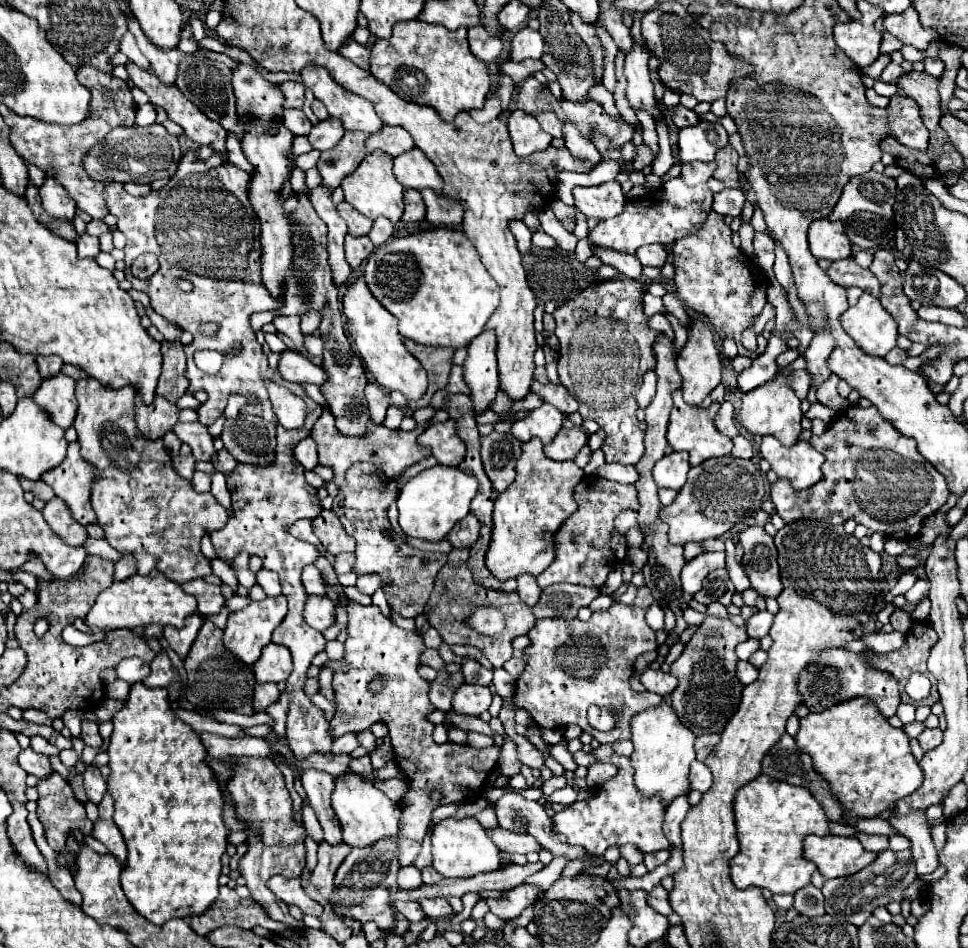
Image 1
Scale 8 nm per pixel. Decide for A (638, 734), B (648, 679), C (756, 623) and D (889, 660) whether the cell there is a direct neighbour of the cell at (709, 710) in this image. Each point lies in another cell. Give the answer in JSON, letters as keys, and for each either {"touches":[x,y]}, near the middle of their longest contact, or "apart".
{"A":{"touches":[679,719]},"B":{"touches":[676,684]},"C":{"touches":[746,631]},"D":"apart"}

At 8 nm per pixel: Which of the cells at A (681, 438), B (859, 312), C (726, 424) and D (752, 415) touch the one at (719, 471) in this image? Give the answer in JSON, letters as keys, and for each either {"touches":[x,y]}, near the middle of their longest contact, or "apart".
{"A":{"touches":[710,458]},"B":"apart","C":"apart","D":"apart"}

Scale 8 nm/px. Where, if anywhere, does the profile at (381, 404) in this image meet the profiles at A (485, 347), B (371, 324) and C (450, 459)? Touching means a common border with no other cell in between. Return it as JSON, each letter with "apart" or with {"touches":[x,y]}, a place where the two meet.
{"A":"apart","B":{"touches":[380,385]},"C":"apart"}

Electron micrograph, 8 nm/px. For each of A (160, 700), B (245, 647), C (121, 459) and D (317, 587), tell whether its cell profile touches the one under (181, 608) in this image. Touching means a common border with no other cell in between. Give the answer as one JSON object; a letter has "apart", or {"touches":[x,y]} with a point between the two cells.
{"A":"apart","B":"apart","C":{"touches":[161,572]},"D":"apart"}

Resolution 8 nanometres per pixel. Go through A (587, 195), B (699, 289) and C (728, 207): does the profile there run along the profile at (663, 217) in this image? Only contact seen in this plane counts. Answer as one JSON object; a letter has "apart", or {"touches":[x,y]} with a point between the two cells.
{"A":{"touches":[617,215]},"B":{"touches":[695,231]},"C":{"touches":[712,202]}}

